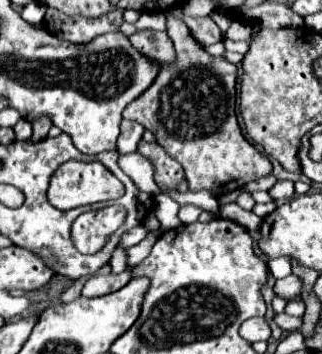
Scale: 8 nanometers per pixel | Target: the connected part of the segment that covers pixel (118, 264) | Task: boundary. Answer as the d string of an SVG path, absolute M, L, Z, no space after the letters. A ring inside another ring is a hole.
M117 248L116 251L113 252L111 261L111 271L114 274L119 274L123 272L127 267L127 259L126 252L122 248Z

